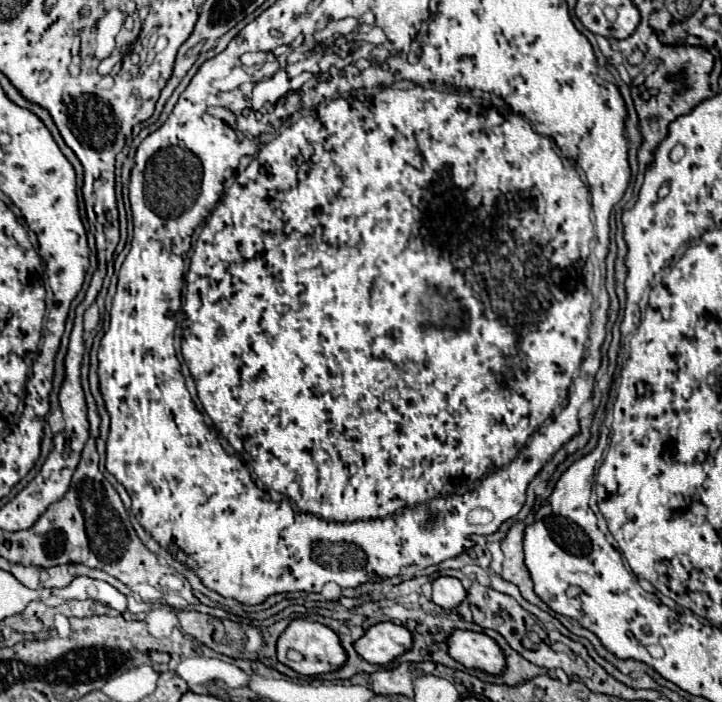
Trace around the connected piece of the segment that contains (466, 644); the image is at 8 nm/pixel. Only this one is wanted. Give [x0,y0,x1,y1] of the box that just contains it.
[447,631,507,675]

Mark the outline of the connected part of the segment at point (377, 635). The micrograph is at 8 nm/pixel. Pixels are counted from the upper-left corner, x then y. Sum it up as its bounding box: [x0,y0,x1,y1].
[355,623,413,665]

